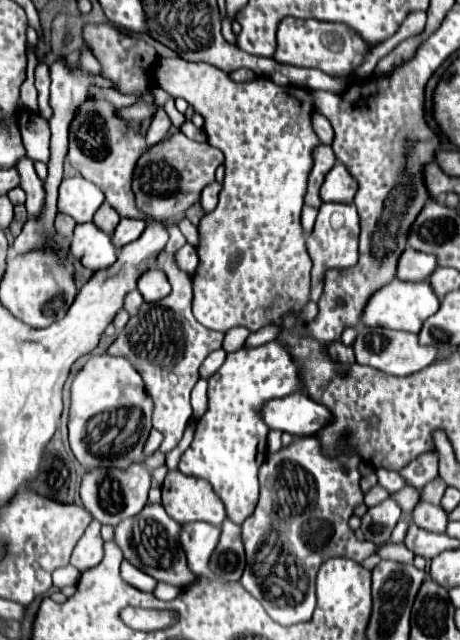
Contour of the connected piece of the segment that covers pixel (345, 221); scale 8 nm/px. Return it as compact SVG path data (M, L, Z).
M329 202L319 208L315 228L307 238L307 252L313 260L311 292L309 298L317 300L323 290L323 272L329 268L349 268L357 262L357 238L359 238L359 214L353 204Z

